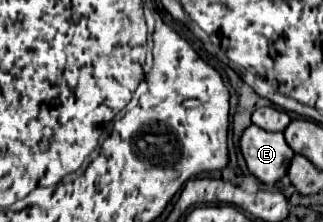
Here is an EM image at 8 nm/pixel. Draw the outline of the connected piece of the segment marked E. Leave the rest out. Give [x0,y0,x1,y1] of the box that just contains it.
[240,124,294,184]

